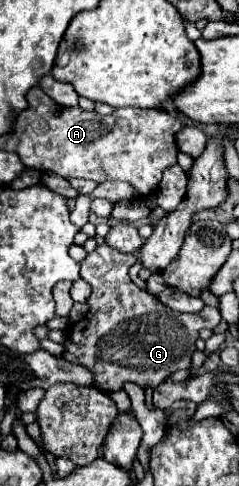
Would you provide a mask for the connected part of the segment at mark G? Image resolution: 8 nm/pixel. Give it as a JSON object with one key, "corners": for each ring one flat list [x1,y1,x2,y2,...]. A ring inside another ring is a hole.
{"corners":[[99,245,81,261,81,279,91,283,97,301,89,301,87,317,71,327,69,339,63,343,67,349,63,357,71,363,85,363,95,373,101,391,119,391,127,381,141,387,157,387,175,371,189,369,199,331,215,329,221,321,215,307,207,305,199,313,177,313,139,289,129,277,129,267,135,259,133,253]]}

